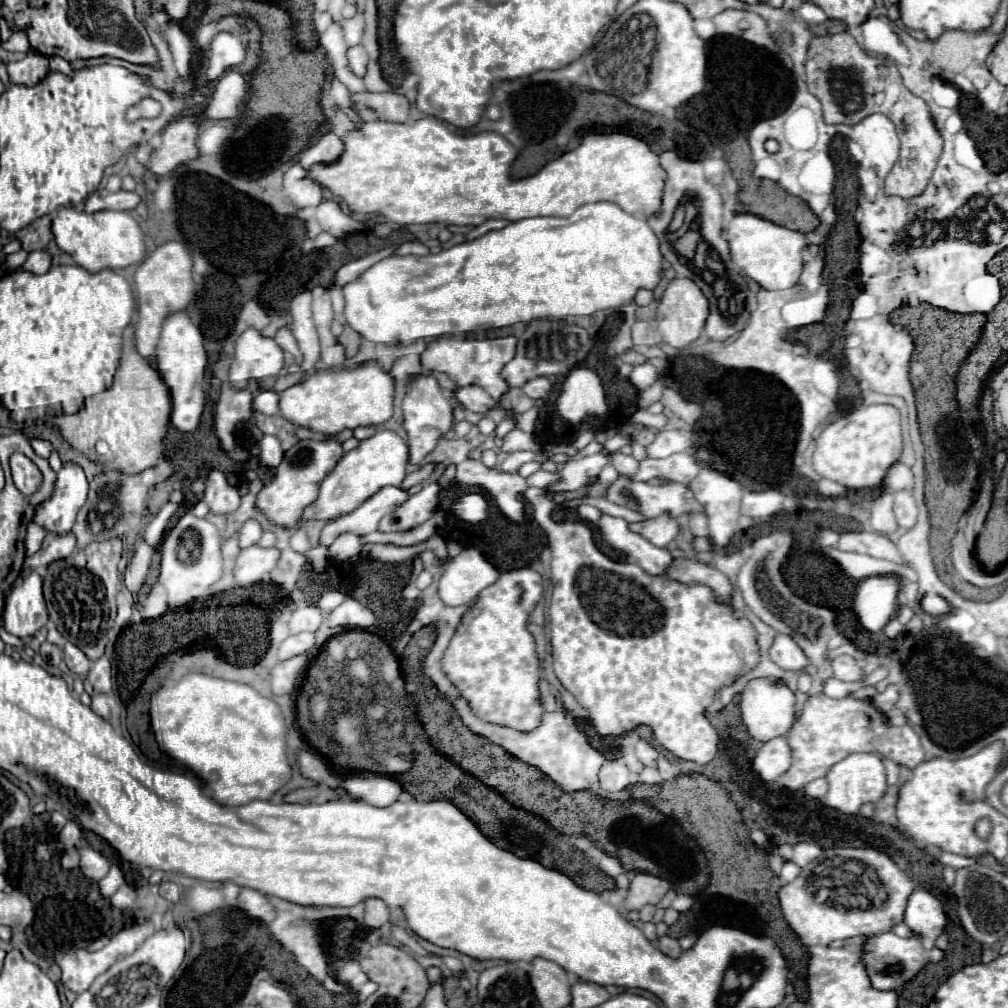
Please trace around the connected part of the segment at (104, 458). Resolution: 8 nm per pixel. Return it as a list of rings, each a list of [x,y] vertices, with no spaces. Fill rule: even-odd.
[[[127,326],[123,332],[123,354],[113,386],[87,398],[75,416],[59,416],[49,420],[51,426],[57,426],[61,436],[91,462],[99,462],[123,474],[139,474],[157,466],[159,458],[163,456],[163,438],[167,434],[171,414],[169,388],[165,386],[161,374],[151,368],[149,360],[137,354],[133,346],[133,330],[133,326]],[[99,440],[107,444],[103,454],[99,454],[95,448]]]

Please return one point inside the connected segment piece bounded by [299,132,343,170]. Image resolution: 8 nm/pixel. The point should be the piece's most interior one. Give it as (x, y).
(328, 147)

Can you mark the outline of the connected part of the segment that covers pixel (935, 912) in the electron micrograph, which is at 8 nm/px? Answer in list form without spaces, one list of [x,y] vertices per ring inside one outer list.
[[[921,888],[911,894],[905,910],[905,924],[927,950],[935,946],[935,940],[941,936],[945,922],[945,912],[933,894]]]

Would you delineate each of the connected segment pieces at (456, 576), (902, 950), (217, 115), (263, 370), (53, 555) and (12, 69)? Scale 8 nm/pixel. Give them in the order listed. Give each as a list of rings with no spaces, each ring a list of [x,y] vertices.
[[[463,548],[445,568],[439,580],[439,598],[447,606],[471,604],[477,594],[499,578],[497,568],[475,548]]]
[[[879,932],[869,936],[861,946],[861,962],[875,990],[897,990],[913,980],[917,972],[927,964],[927,952],[917,938],[899,938],[893,932]]]
[[[229,70],[215,82],[213,96],[205,106],[205,118],[211,120],[235,118],[243,108],[245,98],[247,98],[247,80],[239,72]]]
[[[247,328],[235,340],[235,358],[229,366],[229,382],[243,390],[251,380],[277,376],[283,370],[283,350],[273,338],[263,336],[257,328]]]
[[[69,532],[67,536],[55,536],[47,534],[41,550],[33,556],[25,558],[23,570],[37,570],[49,566],[49,562],[55,562],[57,558],[67,558],[75,550],[75,536]]]
[[[29,50],[23,60],[7,62],[7,72],[9,72],[9,80],[13,84],[35,86],[49,72],[49,58],[35,50]]]

